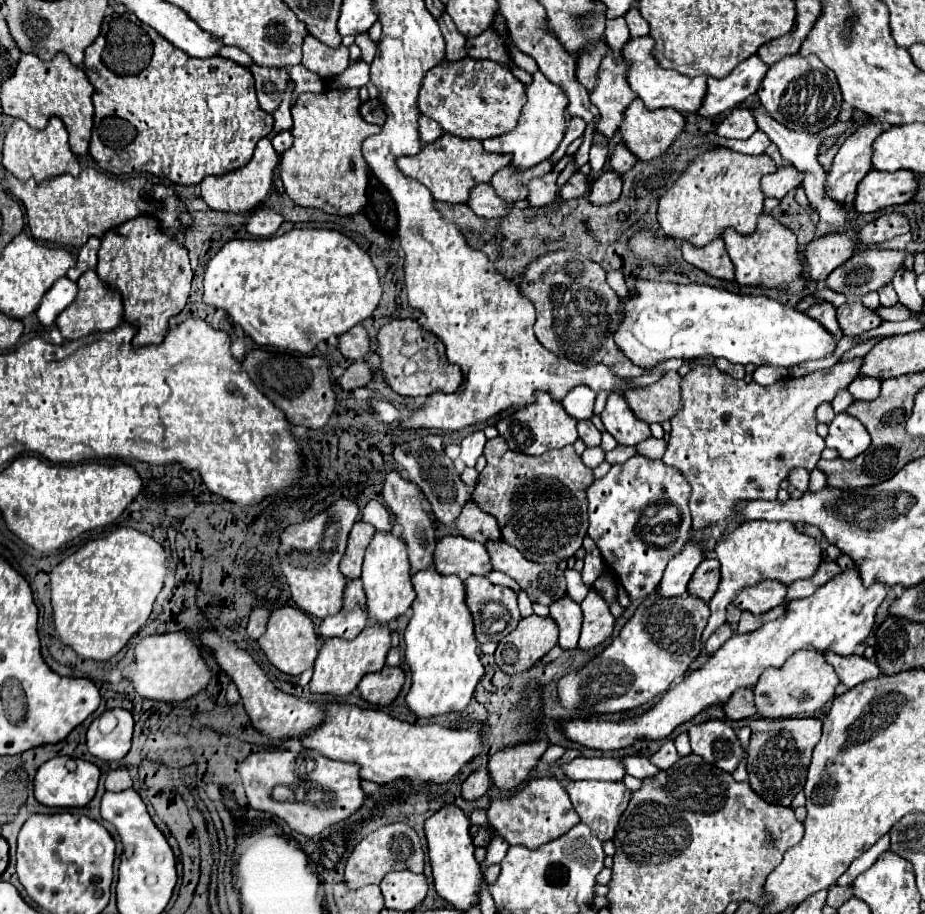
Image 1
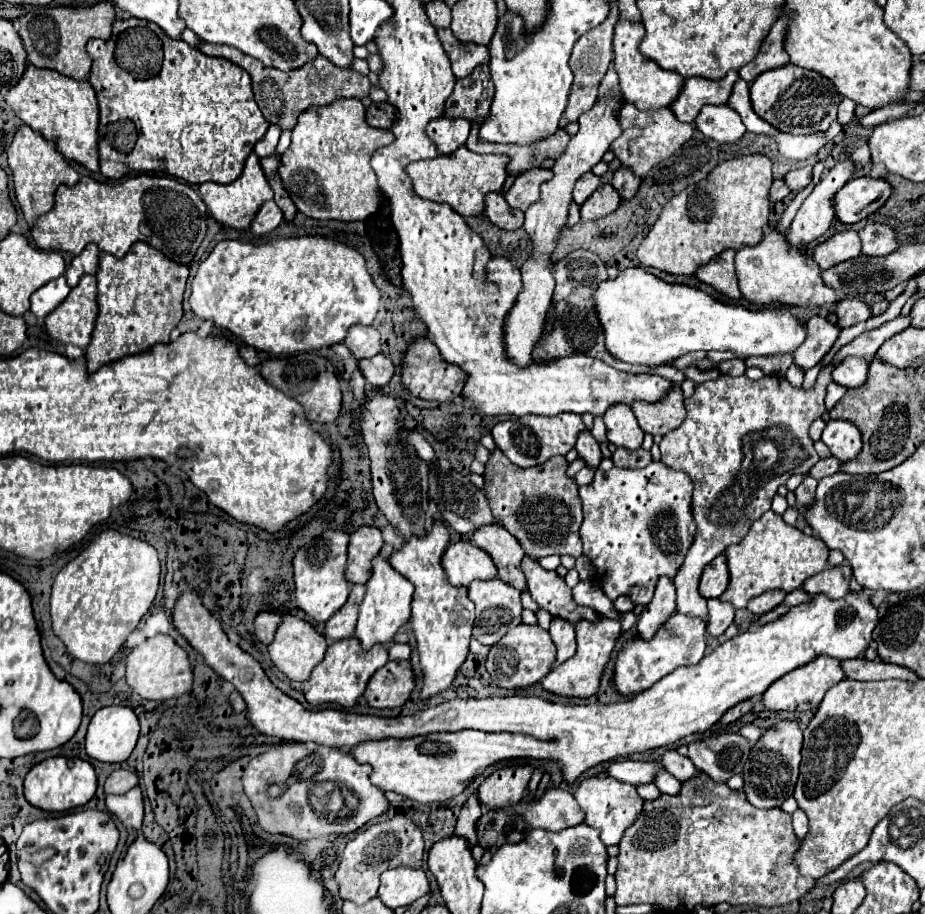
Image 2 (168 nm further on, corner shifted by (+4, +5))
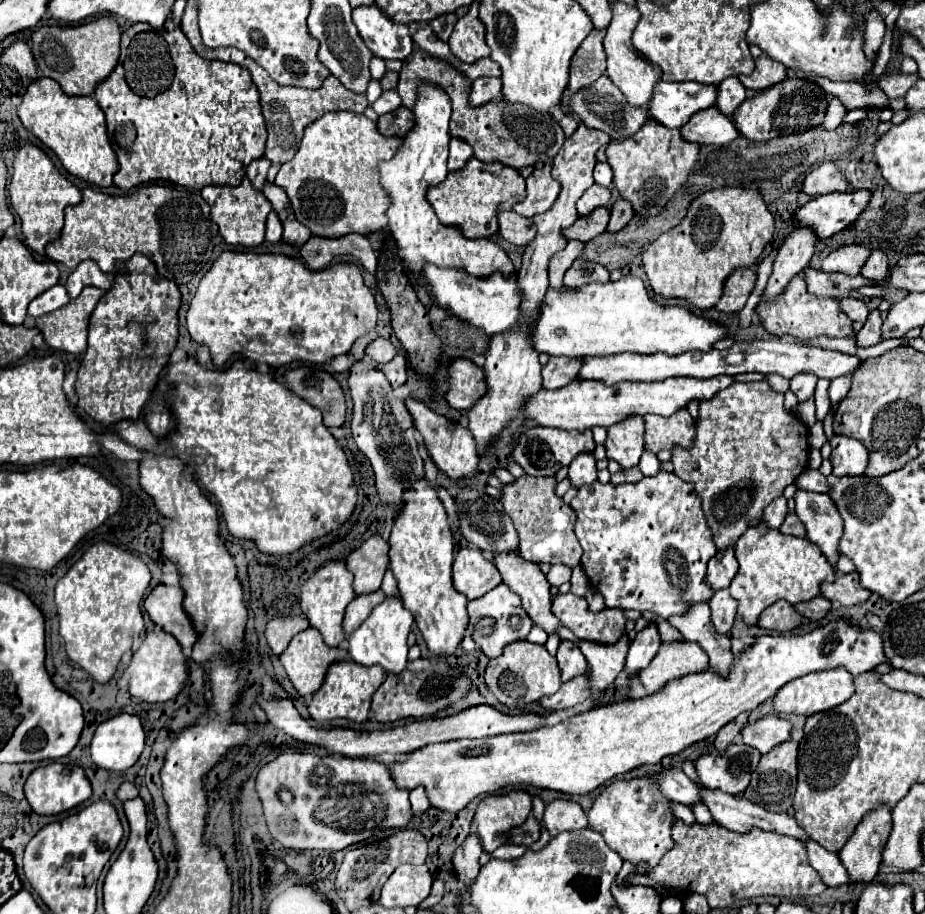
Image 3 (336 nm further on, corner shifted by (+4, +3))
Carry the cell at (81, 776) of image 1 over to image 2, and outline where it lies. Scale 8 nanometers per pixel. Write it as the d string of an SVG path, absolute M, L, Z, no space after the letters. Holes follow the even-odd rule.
M64 756L46 758L40 764L32 766L24 778L24 798L32 806L48 812L66 812L70 808L84 806L86 802L90 802L94 792L96 792L94 768L80 758L76 760L68 760Z

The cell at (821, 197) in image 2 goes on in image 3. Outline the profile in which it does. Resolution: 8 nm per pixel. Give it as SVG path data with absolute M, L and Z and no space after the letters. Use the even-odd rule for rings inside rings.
M794 228L788 234L774 260L774 270L770 274L762 300L770 300L778 296L784 290L784 286L790 282L790 278L808 266L812 254L816 252L816 242L818 238L810 228Z

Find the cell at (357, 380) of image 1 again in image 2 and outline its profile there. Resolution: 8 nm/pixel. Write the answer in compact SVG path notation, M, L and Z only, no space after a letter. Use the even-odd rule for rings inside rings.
M384 354L360 360L360 370L370 384L378 384L378 386L386 386L394 376L394 364Z

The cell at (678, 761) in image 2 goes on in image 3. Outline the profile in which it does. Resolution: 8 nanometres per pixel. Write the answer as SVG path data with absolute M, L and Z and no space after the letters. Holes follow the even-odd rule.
M696 784L702 790L702 802L708 806L712 818L734 832L746 832L752 826L774 830L778 834L794 836L798 840L808 840L808 834L790 818L786 812L768 812L760 806L754 806L742 796L730 796L718 790L708 790L702 784Z

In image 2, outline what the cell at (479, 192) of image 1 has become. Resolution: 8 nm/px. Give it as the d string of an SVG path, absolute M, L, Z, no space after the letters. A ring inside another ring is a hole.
M492 192L492 194L486 196L484 214L490 218L492 224L496 224L498 228L508 230L508 232L512 232L512 230L516 230L516 228L520 228L524 224L524 212L512 208L502 198L502 194L498 194L498 192Z

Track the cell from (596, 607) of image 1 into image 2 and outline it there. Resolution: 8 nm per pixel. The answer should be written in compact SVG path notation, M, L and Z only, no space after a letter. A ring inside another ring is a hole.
M600 616L598 622L588 622L588 620L578 622L576 624L578 652L570 660L566 660L564 664L556 664L552 668L552 672L542 680L542 688L552 692L552 694L566 696L566 698L590 698L590 696L598 694L604 668L612 656L614 644L616 644L620 634L622 634L620 622L604 618L604 616Z

